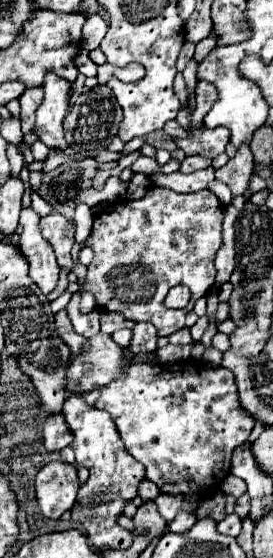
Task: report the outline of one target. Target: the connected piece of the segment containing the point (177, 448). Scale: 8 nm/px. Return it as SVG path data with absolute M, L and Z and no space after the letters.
M179 361L157 363L155 367L133 365L129 373L121 375L117 381L111 381L103 389L95 407L107 411L113 417L127 451L145 465L147 479L153 481L163 493L203 495L203 489L219 489L223 479L229 475L233 449L245 443L253 429L253 417L243 411L237 403L237 385L229 369L211 369L205 365L203 379L203 373L195 363Z

